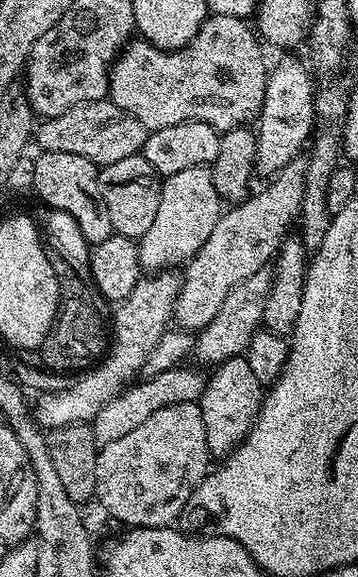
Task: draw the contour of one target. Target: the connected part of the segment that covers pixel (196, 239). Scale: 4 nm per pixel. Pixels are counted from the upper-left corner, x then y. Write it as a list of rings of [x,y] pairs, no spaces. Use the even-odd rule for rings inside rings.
[[[210,167],[177,170],[177,174],[166,177],[162,181],[161,202],[157,202],[157,214],[149,230],[138,237],[139,266],[148,273],[158,274],[164,270],[174,269],[174,264],[182,265],[196,256],[205,246],[209,234],[213,234],[213,226],[217,226],[224,201],[219,199],[217,186],[213,186]]]

